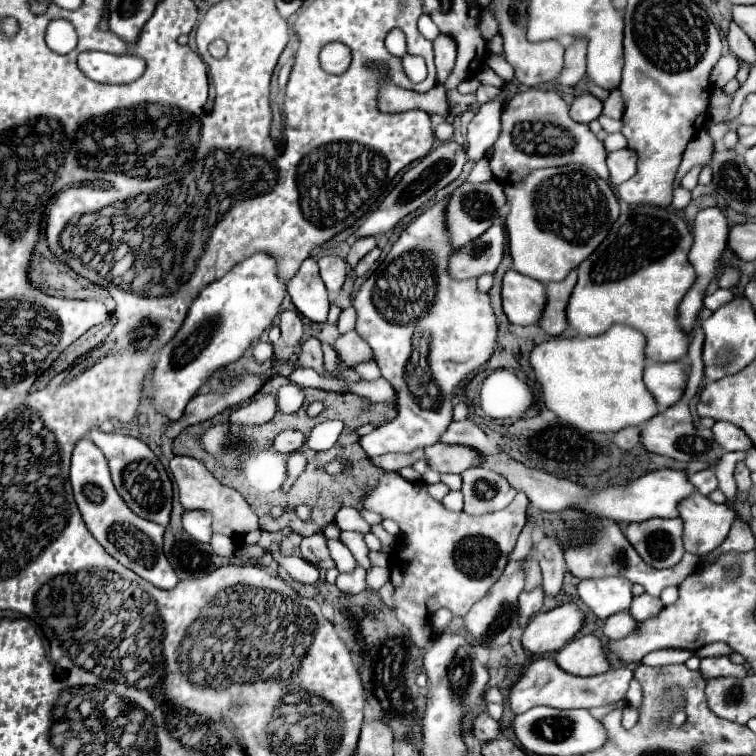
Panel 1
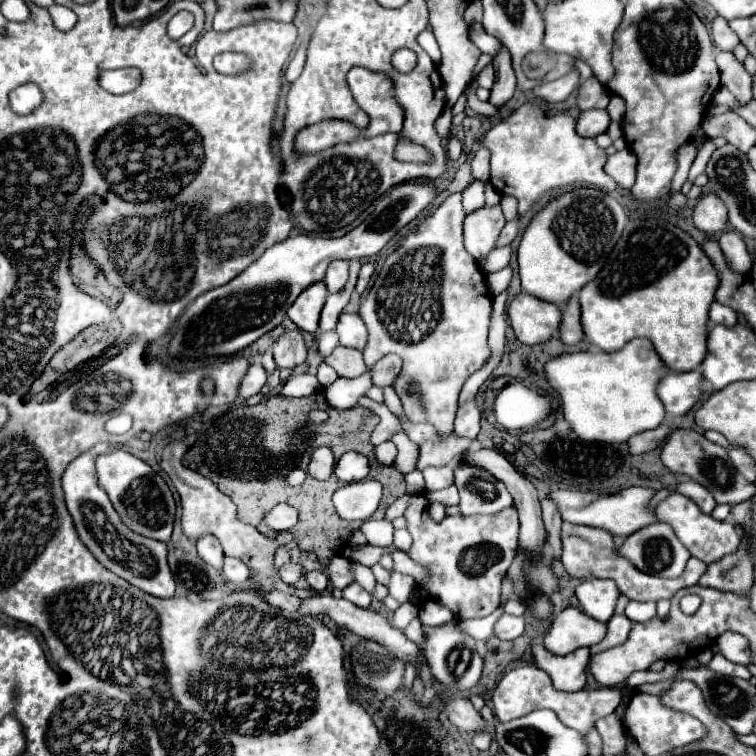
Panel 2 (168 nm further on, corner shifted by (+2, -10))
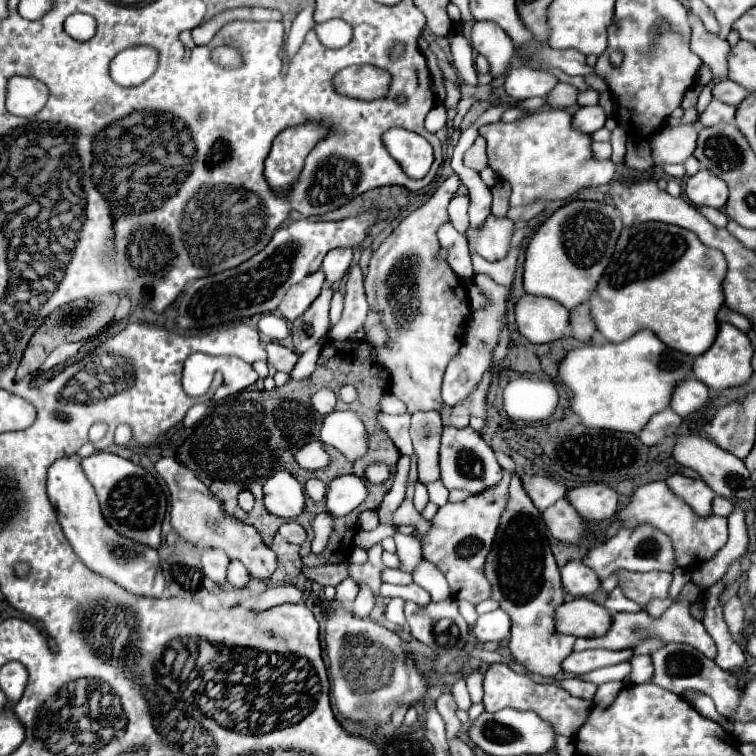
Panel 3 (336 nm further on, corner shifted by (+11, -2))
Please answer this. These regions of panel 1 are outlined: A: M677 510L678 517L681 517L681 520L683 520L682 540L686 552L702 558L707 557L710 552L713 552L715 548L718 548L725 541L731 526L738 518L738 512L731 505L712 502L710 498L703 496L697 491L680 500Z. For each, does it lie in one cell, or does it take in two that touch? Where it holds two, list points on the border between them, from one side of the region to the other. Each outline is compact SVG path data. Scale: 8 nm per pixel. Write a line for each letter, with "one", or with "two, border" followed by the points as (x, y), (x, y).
A: one

